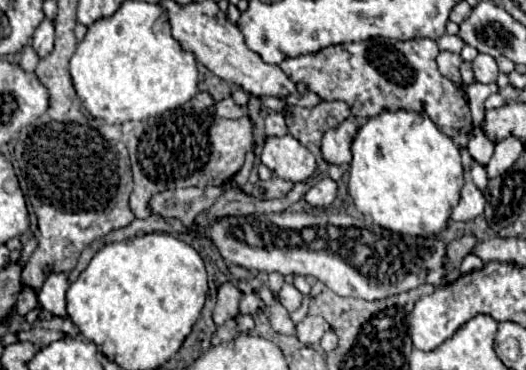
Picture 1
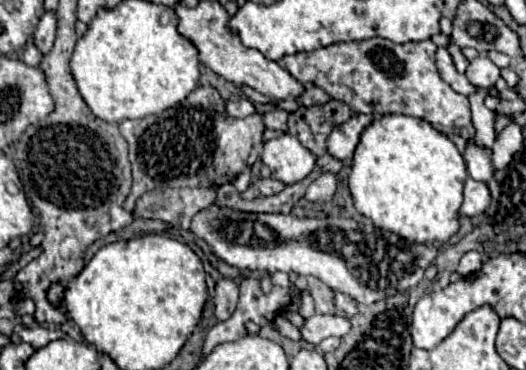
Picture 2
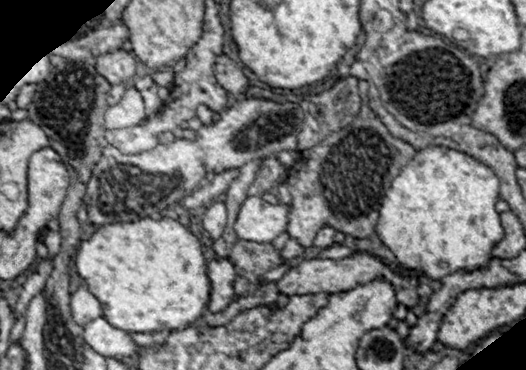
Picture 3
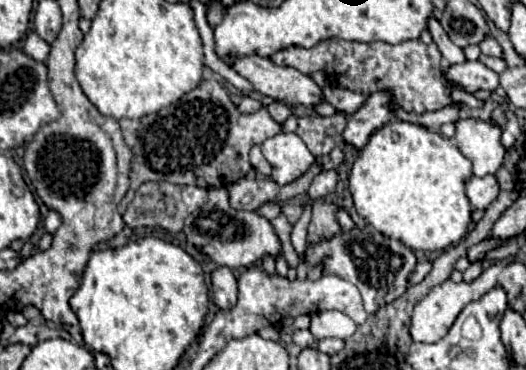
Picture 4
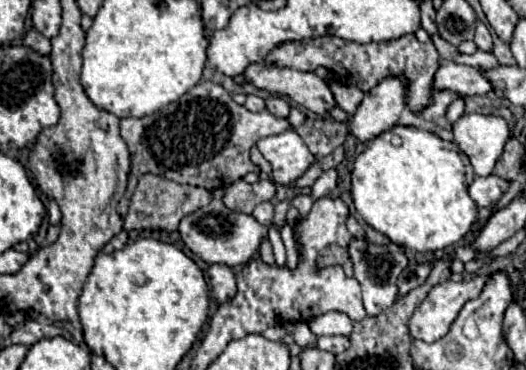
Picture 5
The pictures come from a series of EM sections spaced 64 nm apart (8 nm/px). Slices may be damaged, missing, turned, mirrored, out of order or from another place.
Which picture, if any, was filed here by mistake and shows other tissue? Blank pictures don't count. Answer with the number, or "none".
none

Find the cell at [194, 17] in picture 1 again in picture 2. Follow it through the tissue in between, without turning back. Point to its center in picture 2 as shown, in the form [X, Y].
[207, 26]

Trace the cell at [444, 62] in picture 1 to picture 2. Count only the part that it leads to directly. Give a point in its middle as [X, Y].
[445, 61]

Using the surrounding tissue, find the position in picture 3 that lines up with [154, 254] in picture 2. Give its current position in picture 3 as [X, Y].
[310, 65]

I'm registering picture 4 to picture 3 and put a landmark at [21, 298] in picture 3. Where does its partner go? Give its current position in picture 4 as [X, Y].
[525, 237]

